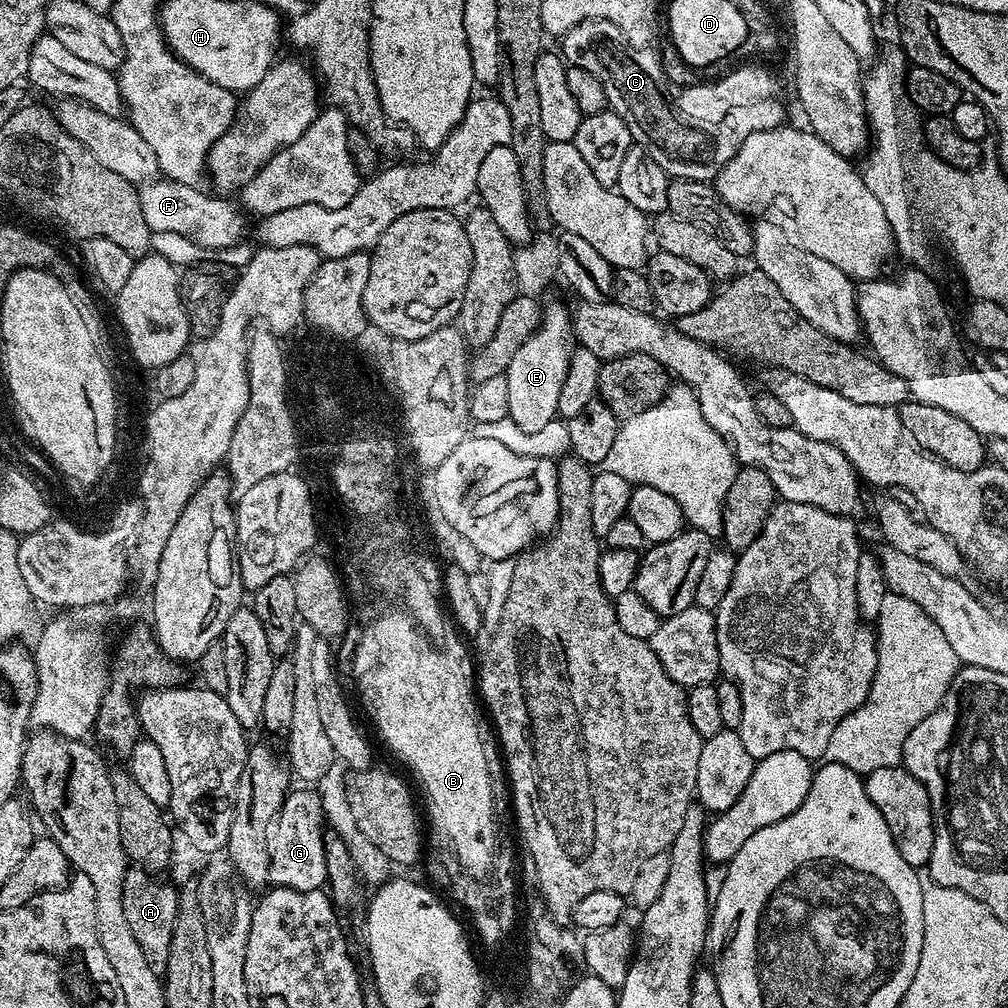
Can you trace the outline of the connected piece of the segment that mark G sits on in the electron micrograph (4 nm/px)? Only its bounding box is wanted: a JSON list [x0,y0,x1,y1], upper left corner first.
[270,786,326,892]

